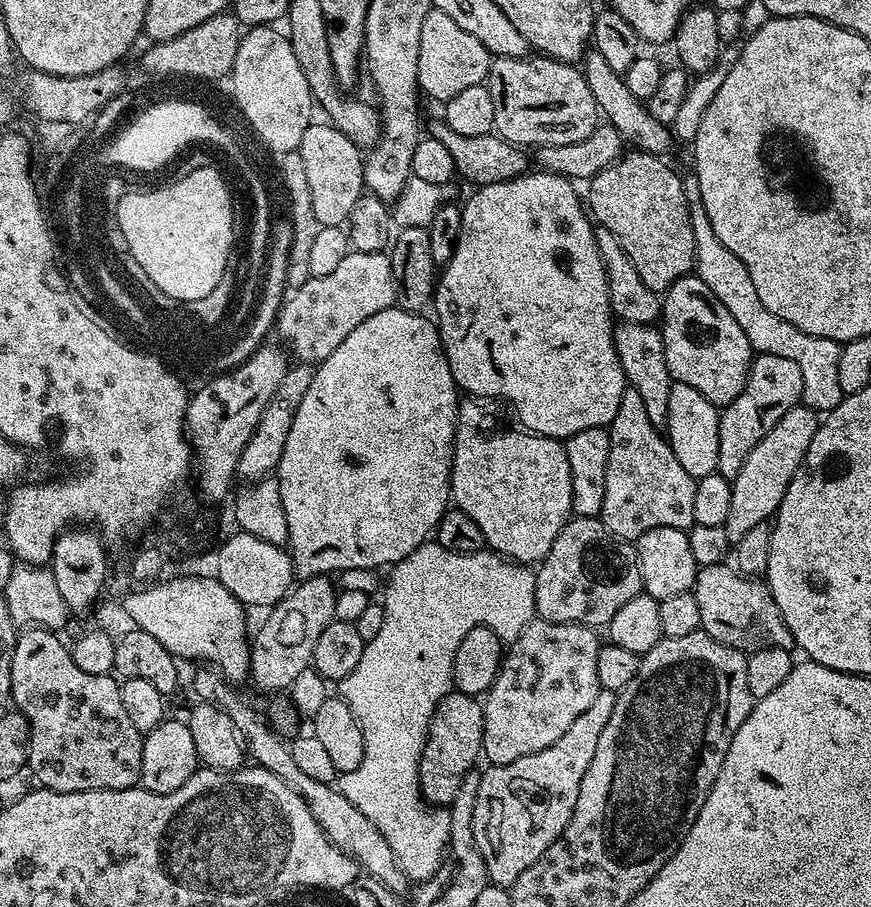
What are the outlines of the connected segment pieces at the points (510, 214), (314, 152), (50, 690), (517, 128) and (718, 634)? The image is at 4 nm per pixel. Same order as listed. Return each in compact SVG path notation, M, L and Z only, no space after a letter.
M532 170L513 180L485 184L477 187L468 201L463 201L460 213L460 237L456 240L456 249L448 263L443 265L434 284L434 308L436 304L435 323L440 330L440 342L452 376L456 380L457 389L461 393L471 394L476 398L501 396L516 407L525 429L535 432L537 436L549 436L552 440L565 441L578 434L578 430L603 428L611 424L614 414L618 414L618 402L622 402L622 394L626 387L624 371L612 341L613 317L610 315L608 303L608 279L604 274L600 252L596 246L594 224L586 211L585 205L576 197L573 181L566 176L557 176L554 172Z
M313 122L309 124L306 134L302 134L298 151L302 158L302 170L306 172L310 206L314 210L317 225L343 225L365 191L361 149L331 124Z
M25 627L17 635L10 666L11 703L15 711L28 719L27 771L36 775L35 783L55 792L85 792L86 790L126 790L140 784L144 736L134 730L122 706L120 684L115 675L99 676L78 670L67 643L59 640L55 631Z
M543 54L497 56L489 63L486 83L494 102L492 127L495 135L517 146L566 146L582 142L582 138L586 138L598 126L598 109L594 94L590 94L590 86L583 71L571 64L563 64L561 60L551 60Z
M721 562L711 564L705 568L700 568L696 574L694 585L694 595L698 602L698 614L700 615L700 626L705 636L714 638L726 646L736 648L745 654L766 650L767 648L787 648L793 647L790 630L784 625L782 614L772 597L772 591L768 589L767 583L763 579L753 578L736 571L735 567Z

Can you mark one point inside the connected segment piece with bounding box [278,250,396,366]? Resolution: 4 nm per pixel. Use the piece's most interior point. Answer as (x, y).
(315, 320)

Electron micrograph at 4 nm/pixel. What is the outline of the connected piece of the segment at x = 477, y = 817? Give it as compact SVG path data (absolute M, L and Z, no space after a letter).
M601 688L594 702L590 702L584 713L578 714L578 719L558 742L546 746L546 750L526 754L526 758L518 758L509 764L493 764L480 772L478 802L474 802L474 842L482 854L482 862L486 862L491 883L511 889L518 874L530 870L530 866L534 866L534 862L538 862L538 858L542 858L549 846L564 833L574 814L574 802L578 802L578 790L590 766L590 758L594 758L594 750L598 750L598 738L602 738L602 730L606 730L606 722L610 722L610 714L614 714L616 698L617 693Z

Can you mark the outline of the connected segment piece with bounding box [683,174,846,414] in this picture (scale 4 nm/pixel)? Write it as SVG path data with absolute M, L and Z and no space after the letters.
M688 174L683 177L686 206L690 210L690 222L694 230L694 246L696 247L695 275L710 286L714 298L730 310L734 322L742 326L742 334L750 342L753 353L765 356L774 354L778 358L786 358L798 366L802 374L802 404L805 408L813 408L817 414L827 414L835 410L845 397L842 386L838 386L838 358L841 345L830 338L818 338L814 334L806 334L798 330L798 326L790 326L790 322L782 322L758 298L754 290L754 282L750 282L750 274L746 274L746 266L714 234L714 226L710 226L710 218L706 214L706 206L702 206L702 194L695 175Z

